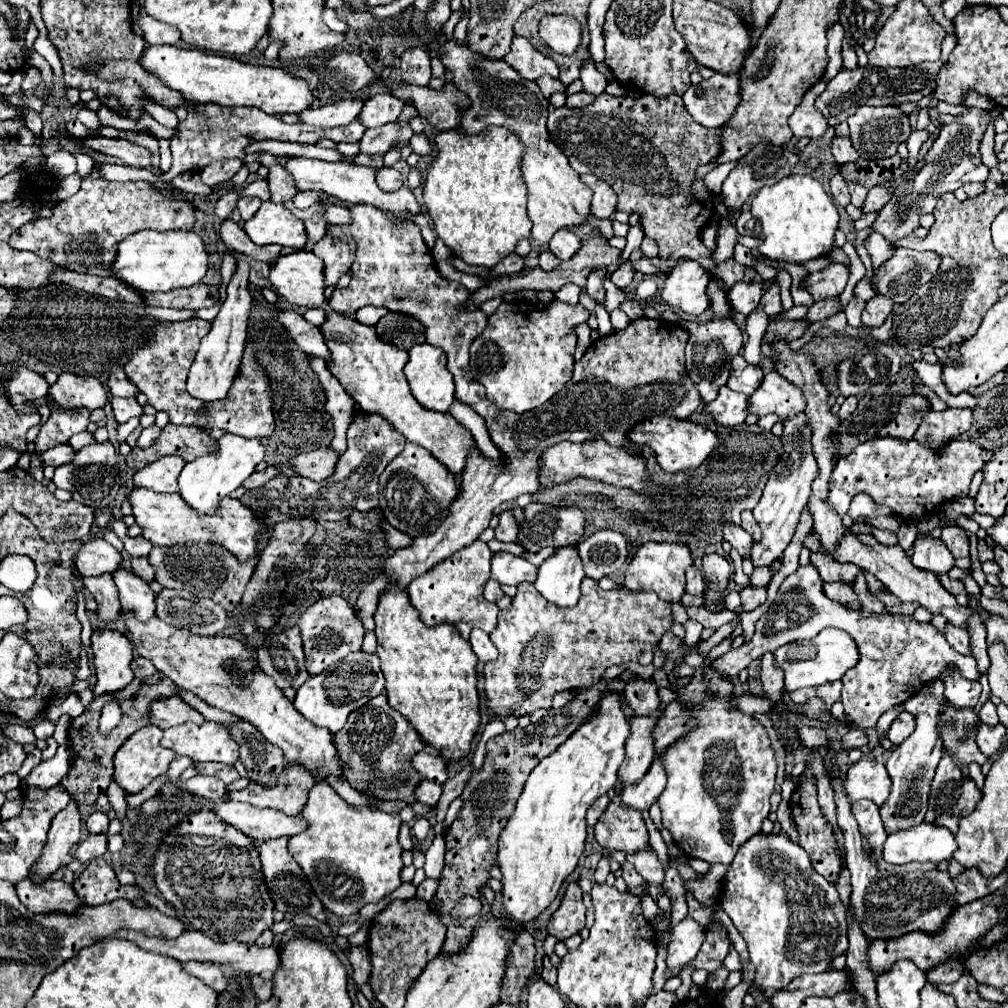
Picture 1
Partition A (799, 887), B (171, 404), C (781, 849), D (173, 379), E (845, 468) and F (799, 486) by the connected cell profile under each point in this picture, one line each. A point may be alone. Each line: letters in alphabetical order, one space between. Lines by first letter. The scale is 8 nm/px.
A C
B D
E
F

